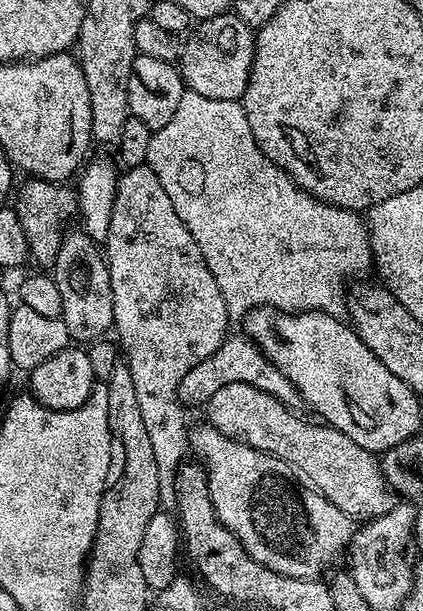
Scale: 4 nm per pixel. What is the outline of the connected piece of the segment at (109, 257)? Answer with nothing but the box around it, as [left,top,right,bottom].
[103,163,231,514]

